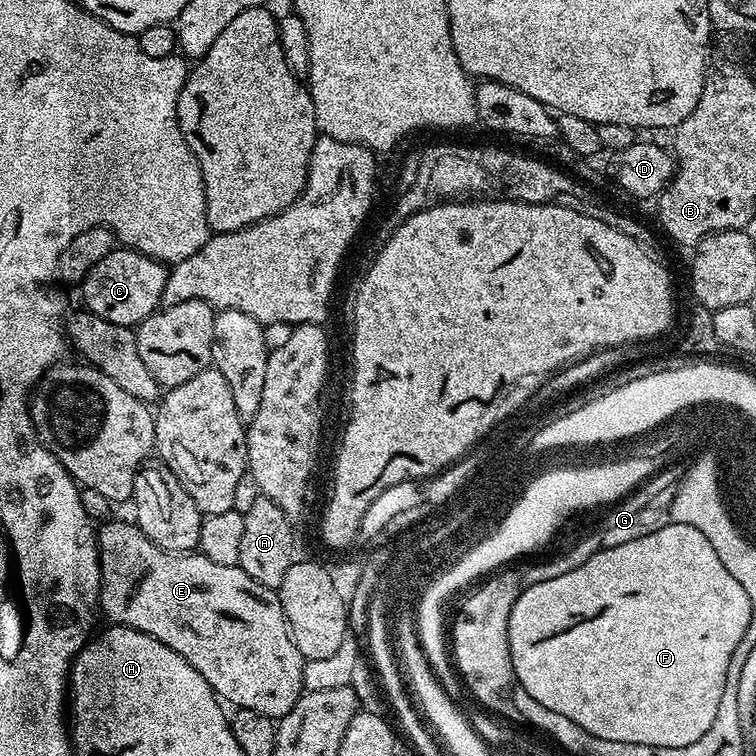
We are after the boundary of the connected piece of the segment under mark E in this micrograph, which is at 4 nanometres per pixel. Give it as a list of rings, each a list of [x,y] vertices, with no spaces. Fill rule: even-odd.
[[[119,518],[109,519],[98,528],[100,546],[99,611],[112,624],[121,624],[158,638],[170,650],[182,654],[221,701],[232,703],[233,709],[258,710],[273,718],[285,716],[305,691],[303,670],[305,658],[294,646],[284,617],[277,589],[262,586],[239,566],[222,566],[210,562],[199,551],[164,552],[135,523]]]

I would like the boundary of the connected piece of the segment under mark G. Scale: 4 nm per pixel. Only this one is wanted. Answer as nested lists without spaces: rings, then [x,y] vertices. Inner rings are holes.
[[[676,464],[672,468],[660,466],[660,470],[650,470],[641,475],[637,483],[631,486],[631,492],[627,492],[620,500],[601,500],[590,504],[590,508],[575,508],[573,513],[569,513],[568,518],[562,518],[560,524],[550,534],[550,539],[542,546],[533,548],[530,556],[536,560],[564,560],[568,556],[568,568],[580,570],[584,563],[593,560],[601,554],[612,551],[612,548],[623,547],[623,544],[634,544],[636,541],[646,541],[647,538],[655,536],[663,527],[673,526],[676,520],[673,519],[673,504],[676,504],[677,496],[680,496],[683,487],[684,472],[681,465]]]

